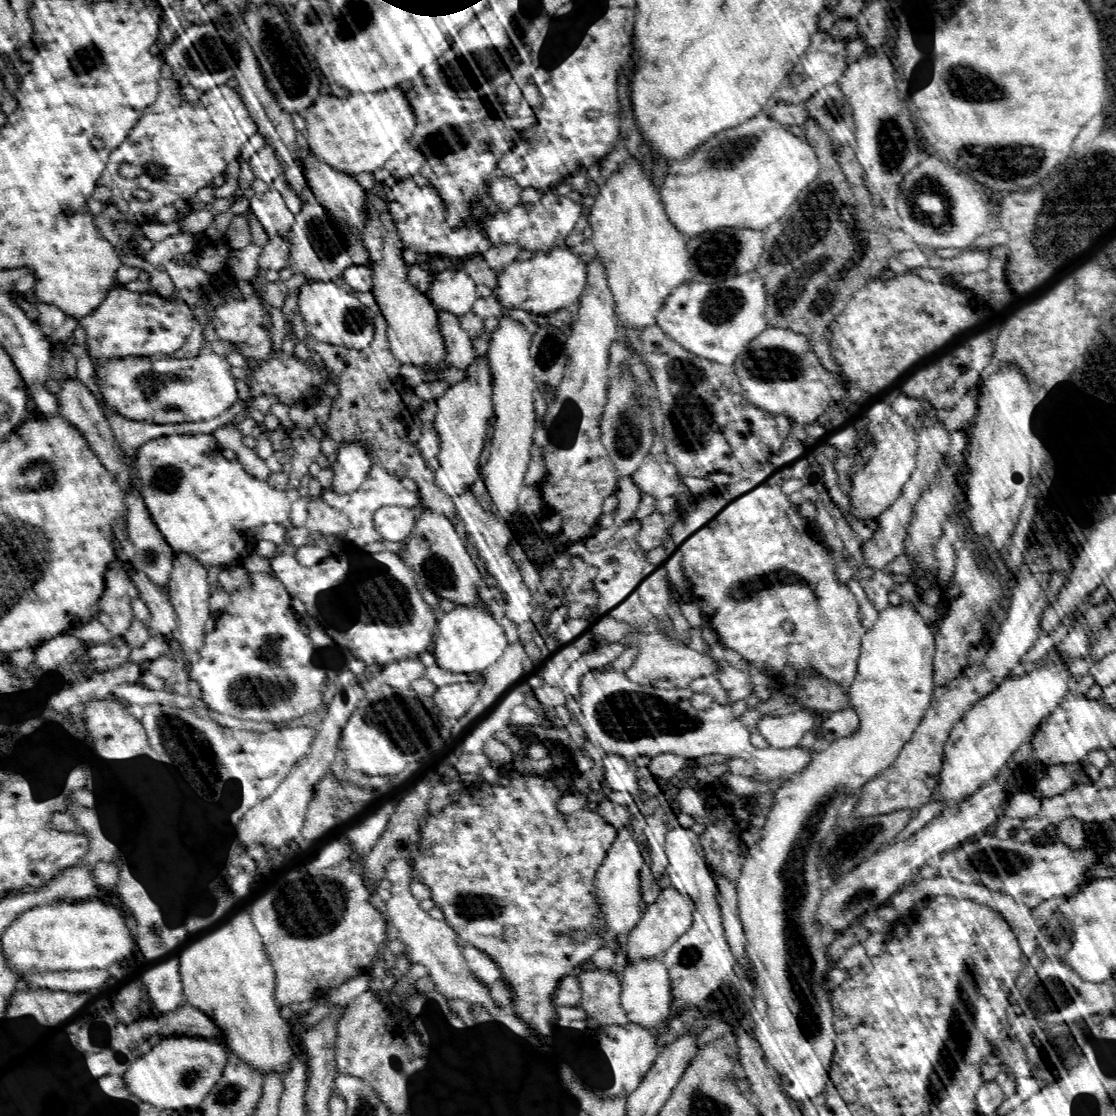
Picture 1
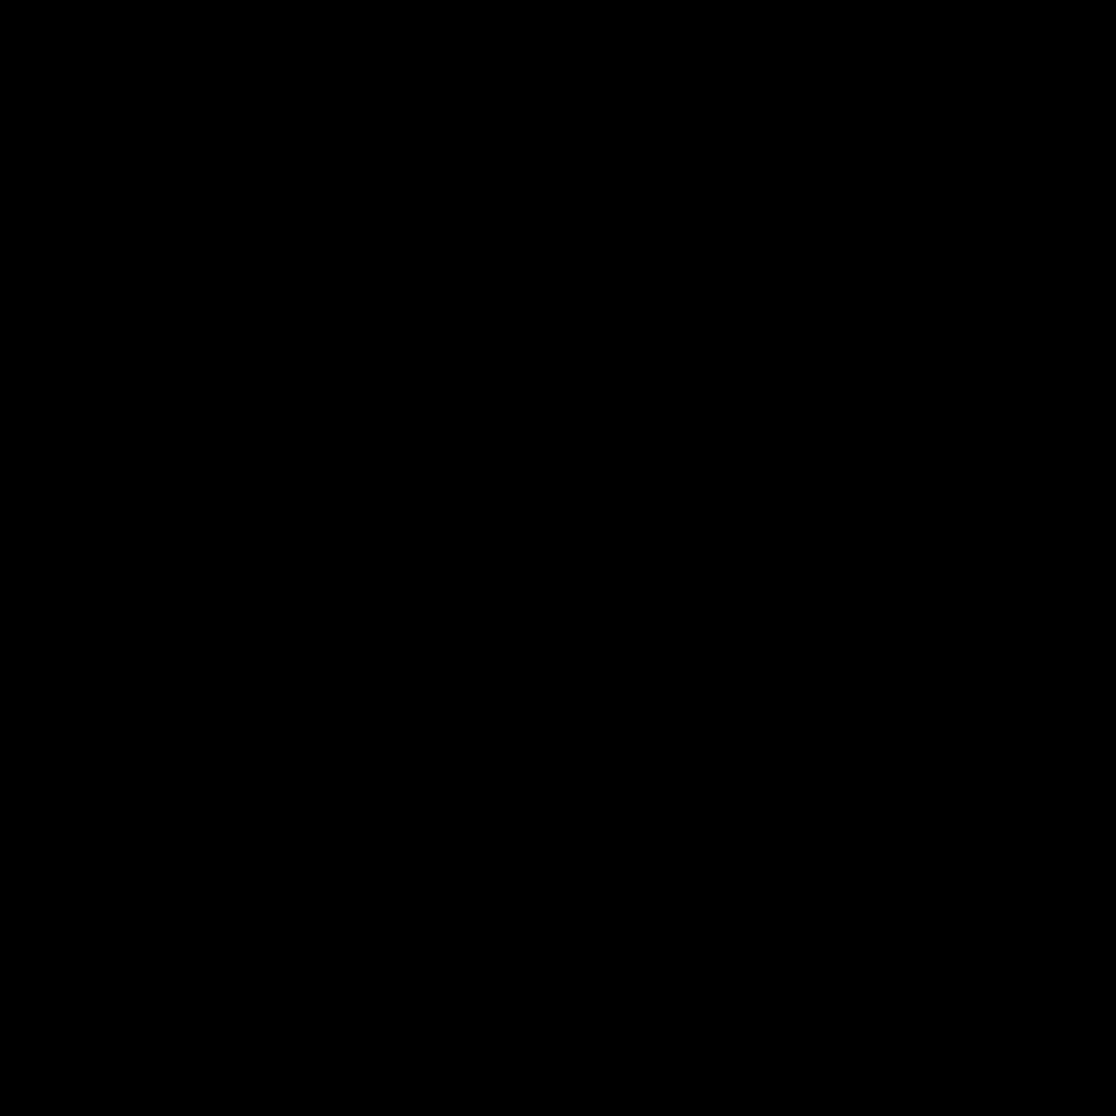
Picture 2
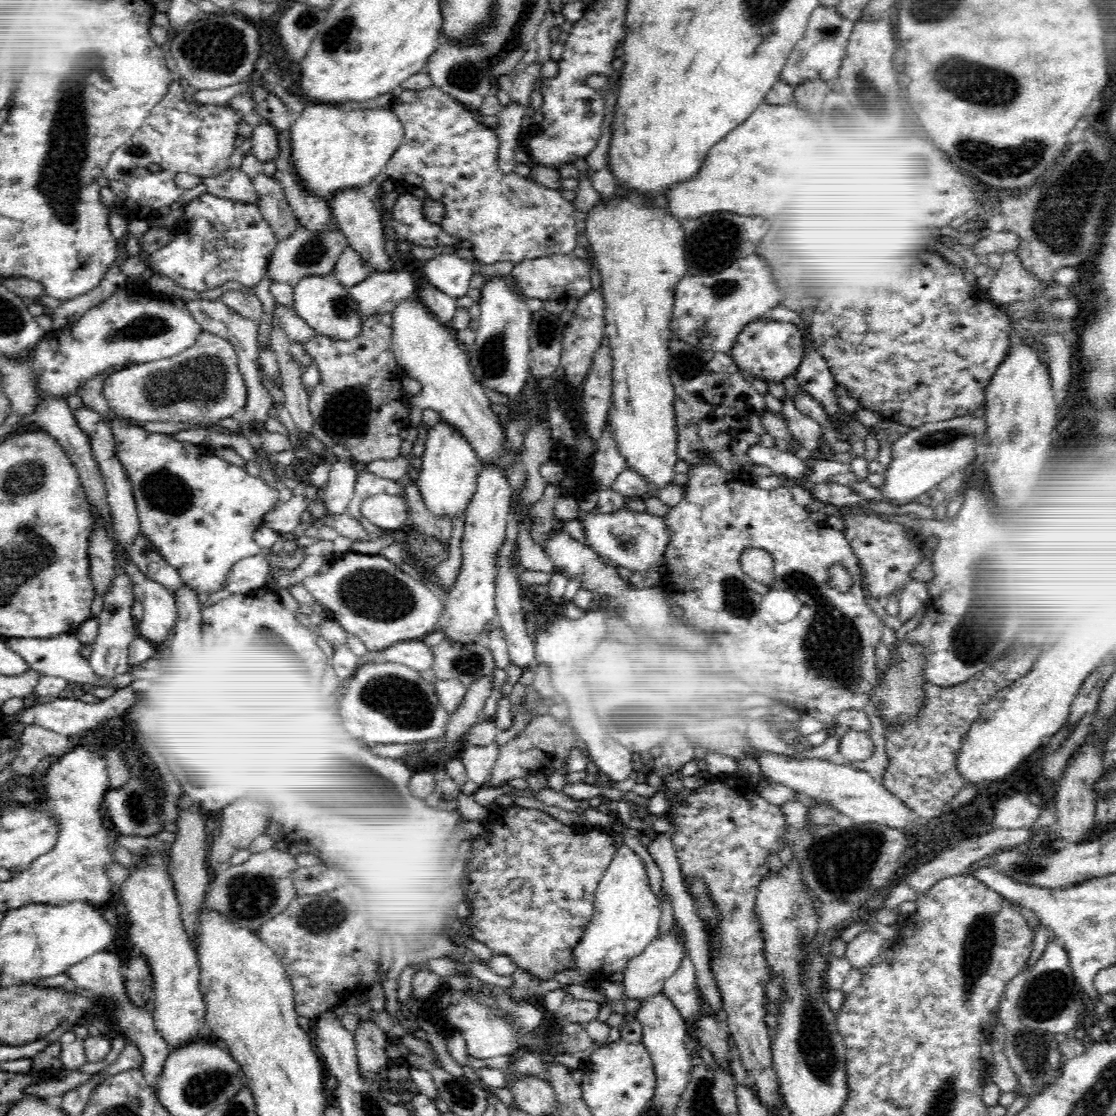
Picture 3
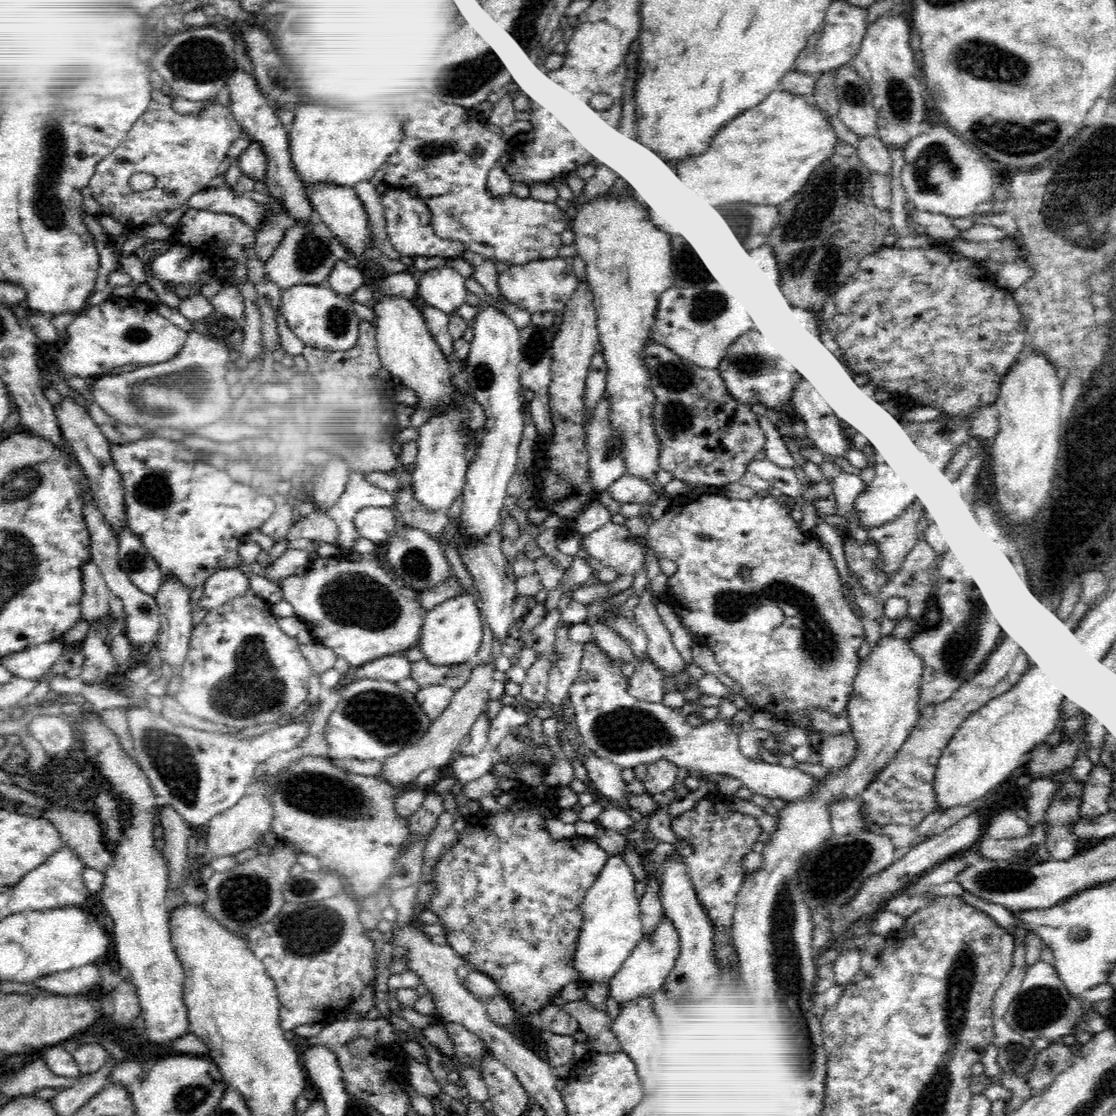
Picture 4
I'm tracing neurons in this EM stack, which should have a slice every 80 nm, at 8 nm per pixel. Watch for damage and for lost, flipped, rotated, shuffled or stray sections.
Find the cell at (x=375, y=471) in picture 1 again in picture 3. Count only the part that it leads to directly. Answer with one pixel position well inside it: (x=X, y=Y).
(x=368, y=485)

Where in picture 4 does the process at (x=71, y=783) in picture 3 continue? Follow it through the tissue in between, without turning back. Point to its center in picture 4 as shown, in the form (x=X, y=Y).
(x=57, y=884)

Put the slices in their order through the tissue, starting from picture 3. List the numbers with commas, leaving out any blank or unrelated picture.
3, 4, 1

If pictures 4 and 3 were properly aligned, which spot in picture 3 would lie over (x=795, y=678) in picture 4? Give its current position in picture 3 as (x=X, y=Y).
(x=807, y=667)

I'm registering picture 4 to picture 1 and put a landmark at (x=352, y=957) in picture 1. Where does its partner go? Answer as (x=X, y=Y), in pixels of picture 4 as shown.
(x=350, y=983)

